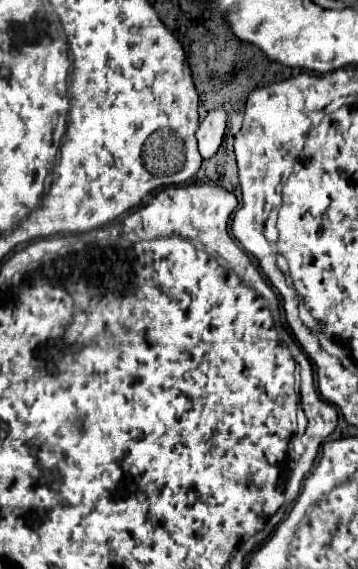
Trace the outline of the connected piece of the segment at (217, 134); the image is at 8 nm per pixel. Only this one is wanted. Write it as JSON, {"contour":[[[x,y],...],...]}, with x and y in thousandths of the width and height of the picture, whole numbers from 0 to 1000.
{"contour":[[[592,190],[547,232],[564,278],[587,278],[609,267],[620,243],[626,243],[626,228],[631,228],[631,193]]]}

